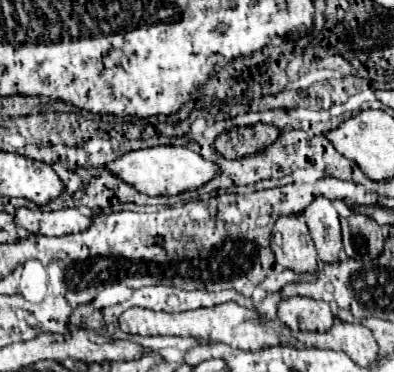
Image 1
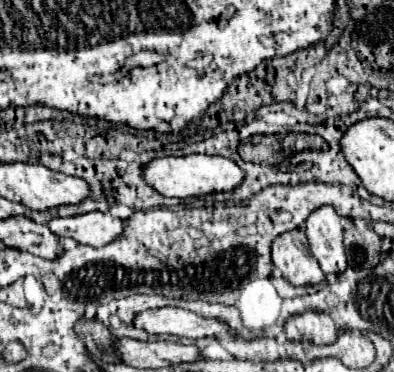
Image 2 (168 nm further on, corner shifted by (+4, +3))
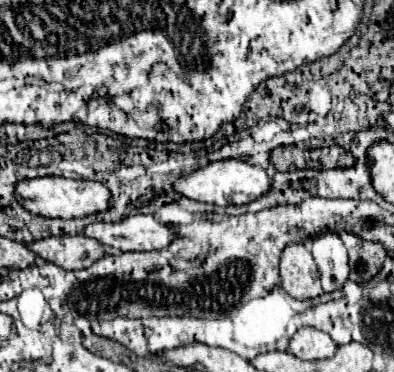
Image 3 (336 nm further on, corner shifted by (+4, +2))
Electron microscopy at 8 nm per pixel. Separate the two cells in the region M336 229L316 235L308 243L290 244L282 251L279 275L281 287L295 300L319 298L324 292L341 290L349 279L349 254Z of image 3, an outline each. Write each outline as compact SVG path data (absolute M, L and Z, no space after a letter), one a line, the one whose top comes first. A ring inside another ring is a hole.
M323 231L309 242L324 293L341 290L349 279L349 254L337 232Z
M290 244L282 251L279 275L281 287L295 300L319 298L323 293L310 244Z

